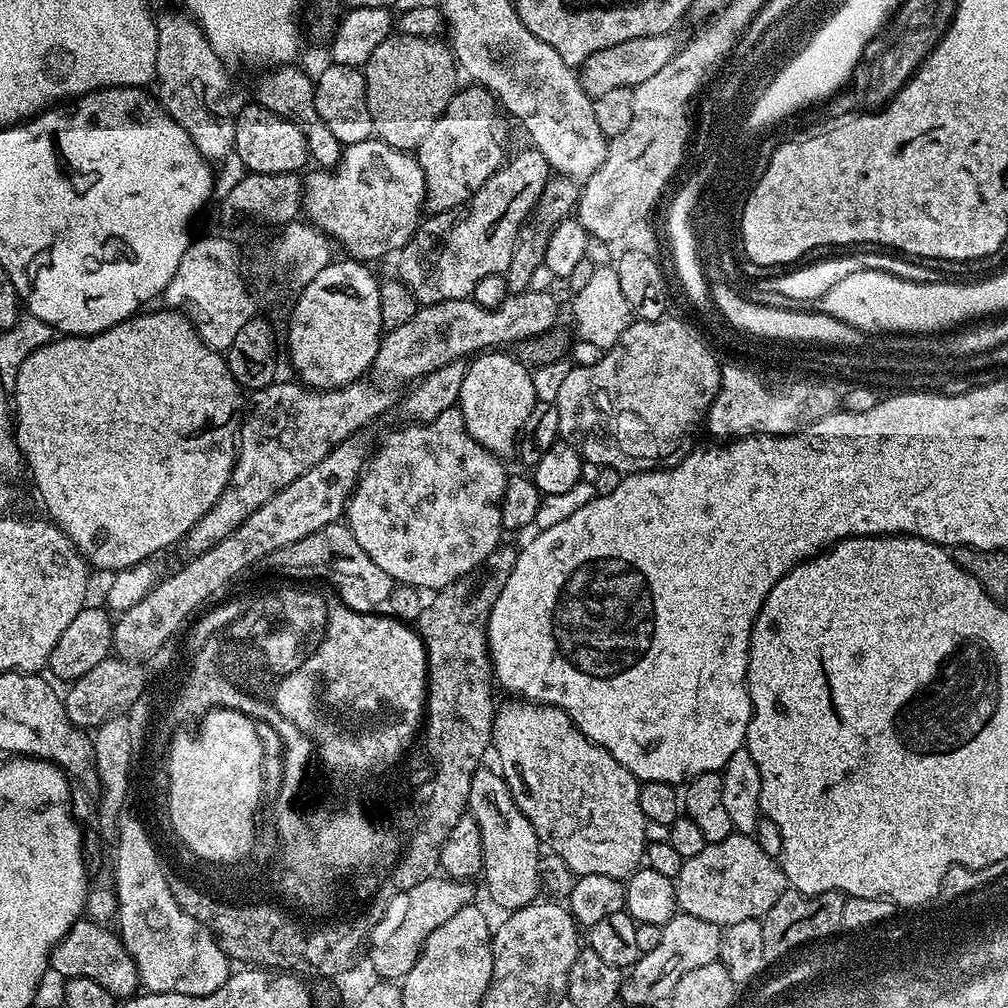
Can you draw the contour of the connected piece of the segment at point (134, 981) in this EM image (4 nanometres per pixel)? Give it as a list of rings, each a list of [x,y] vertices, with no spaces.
[[[91,918],[77,920],[73,928],[53,946],[50,968],[65,978],[70,976],[94,978],[98,986],[106,986],[106,990],[110,990],[110,994],[117,998],[131,997],[141,987],[134,958],[126,950],[123,940],[113,929],[111,932],[108,926]]]

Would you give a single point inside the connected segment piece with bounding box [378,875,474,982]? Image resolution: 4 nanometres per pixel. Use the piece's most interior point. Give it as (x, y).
(432, 903)

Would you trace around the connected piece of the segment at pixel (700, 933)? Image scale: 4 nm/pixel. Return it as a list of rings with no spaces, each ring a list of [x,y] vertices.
[[[685,912],[670,918],[670,922],[661,927],[658,946],[643,953],[637,964],[627,969],[620,985],[619,999],[628,1004],[648,1004],[651,1000],[662,999],[663,996],[665,999],[666,990],[678,986],[678,978],[682,978],[682,974],[719,960],[721,935],[721,925],[694,918]]]

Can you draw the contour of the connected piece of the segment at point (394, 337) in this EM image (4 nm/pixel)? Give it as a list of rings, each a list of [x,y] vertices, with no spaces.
[[[530,288],[522,293],[507,295],[498,307],[492,309],[484,308],[470,298],[440,300],[438,303],[419,307],[408,322],[389,329],[381,337],[373,371],[381,376],[381,381],[393,380],[396,384],[403,380],[415,382],[452,360],[508,346],[504,344],[510,342],[516,344],[551,331],[557,325],[558,302],[550,293],[536,289]]]

